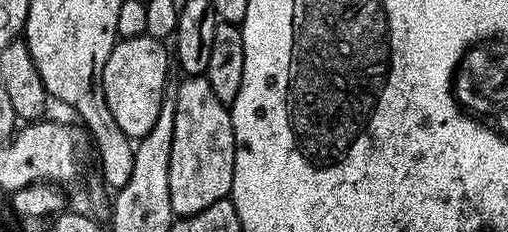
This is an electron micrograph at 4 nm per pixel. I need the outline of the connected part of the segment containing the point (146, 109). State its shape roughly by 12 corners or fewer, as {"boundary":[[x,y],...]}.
{"boundary":[[143,35],[104,63],[108,111],[126,137],[152,131],[171,50]]}

